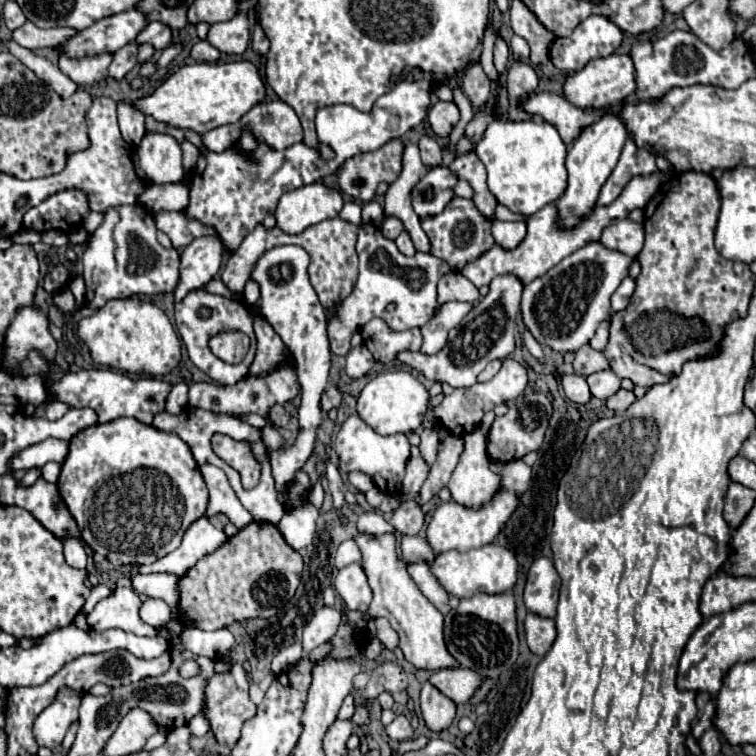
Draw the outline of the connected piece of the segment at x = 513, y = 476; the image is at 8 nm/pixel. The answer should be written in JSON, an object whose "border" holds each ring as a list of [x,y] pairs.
{"border":[[[513,461],[507,463],[499,475],[501,475],[501,487],[499,491],[493,495],[493,499],[485,505],[481,505],[479,509],[469,509],[459,505],[457,501],[447,501],[447,503],[439,503],[431,523],[427,527],[427,541],[433,547],[433,551],[443,553],[443,551],[469,551],[475,547],[483,547],[489,545],[497,539],[497,535],[507,527],[507,521],[511,519],[511,515],[517,511],[521,497],[529,491],[531,485],[531,473],[533,469],[523,463],[523,461]]]}

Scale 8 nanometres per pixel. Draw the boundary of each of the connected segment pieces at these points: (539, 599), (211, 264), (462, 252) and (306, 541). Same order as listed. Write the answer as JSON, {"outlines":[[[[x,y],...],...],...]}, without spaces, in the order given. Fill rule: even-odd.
{"outlines":[[[[541,557],[529,569],[529,579],[525,585],[525,605],[531,613],[541,617],[555,617],[557,597],[559,597],[561,579],[555,571],[551,559]]],[[[213,237],[195,239],[181,253],[179,283],[175,287],[175,301],[181,301],[187,293],[203,289],[221,267],[221,241]]],[[[453,197],[449,201],[449,205],[443,209],[443,213],[423,219],[421,221],[423,231],[429,235],[431,247],[433,247],[433,255],[447,261],[451,265],[453,271],[461,271],[467,263],[475,261],[477,257],[481,257],[485,251],[489,251],[495,241],[491,235],[491,221],[485,219],[473,205],[471,199],[461,199],[461,197]]],[[[305,499],[303,505],[285,511],[283,519],[277,523],[277,529],[295,551],[301,551],[313,541],[317,517],[319,509],[309,499]]]]}

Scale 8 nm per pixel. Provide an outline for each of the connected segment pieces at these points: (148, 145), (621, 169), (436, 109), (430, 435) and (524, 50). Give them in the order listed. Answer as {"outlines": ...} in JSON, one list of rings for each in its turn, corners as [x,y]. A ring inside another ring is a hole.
{"outlines":[[[[145,133],[137,145],[141,169],[153,183],[177,183],[185,177],[181,165],[181,147],[175,137],[167,133]]],[[[627,139],[617,167],[609,175],[607,183],[601,187],[597,205],[611,205],[633,177],[647,177],[653,173],[659,173],[655,165],[655,155],[647,149],[639,149],[631,139]]],[[[439,101],[429,109],[429,125],[437,137],[449,137],[459,121],[459,109],[455,103]]],[[[423,429],[419,451],[421,451],[421,457],[429,465],[433,465],[435,459],[437,459],[437,447],[439,447],[439,435],[437,435],[437,431],[435,429]]],[[[513,35],[513,39],[511,39],[511,49],[513,49],[513,53],[515,53],[519,59],[529,61],[531,47],[529,47],[527,39],[523,39],[523,37],[519,37],[519,35]]]]}

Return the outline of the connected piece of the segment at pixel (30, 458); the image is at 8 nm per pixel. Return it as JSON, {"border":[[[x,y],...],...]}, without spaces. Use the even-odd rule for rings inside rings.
{"border":[[[45,439],[37,445],[31,445],[31,447],[19,451],[19,453],[15,453],[9,459],[9,465],[11,465],[11,471],[33,469],[33,467],[43,467],[49,461],[63,463],[67,455],[69,455],[69,441]]]}

